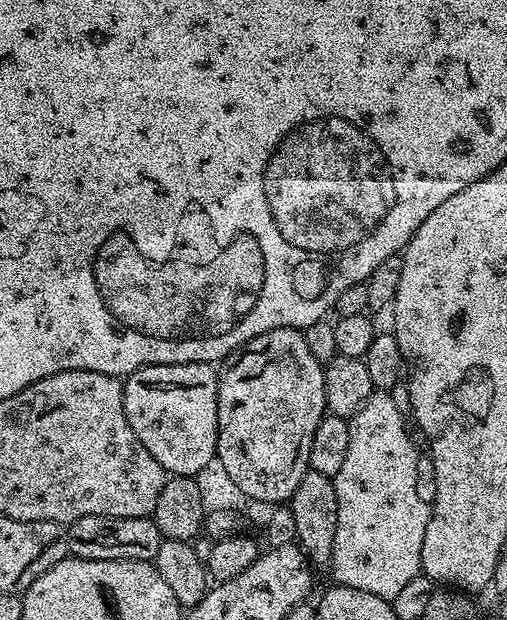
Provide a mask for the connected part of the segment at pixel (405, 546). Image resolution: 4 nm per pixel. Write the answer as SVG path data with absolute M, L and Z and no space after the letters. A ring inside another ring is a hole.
M373 390L372 396L357 409L350 419L350 449L342 469L334 476L338 493L338 525L334 533L334 549L330 560L332 575L337 584L350 589L362 589L362 593L374 593L391 601L398 597L408 582L421 574L422 541L426 537L426 525L430 503L420 496L416 488L416 447L408 436L404 424L406 415L398 411L389 392Z

